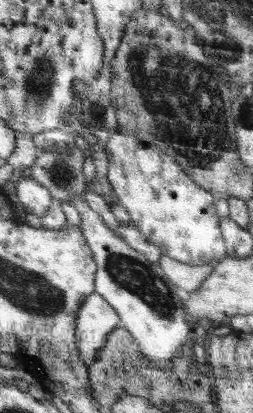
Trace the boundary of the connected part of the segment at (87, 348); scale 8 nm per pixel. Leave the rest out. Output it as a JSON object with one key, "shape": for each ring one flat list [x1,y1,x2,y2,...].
{"shape":[[95,290,90,300,82,305,82,316,78,317,78,344,82,348,82,361,92,364,104,346,108,334,121,322,113,305]]}

